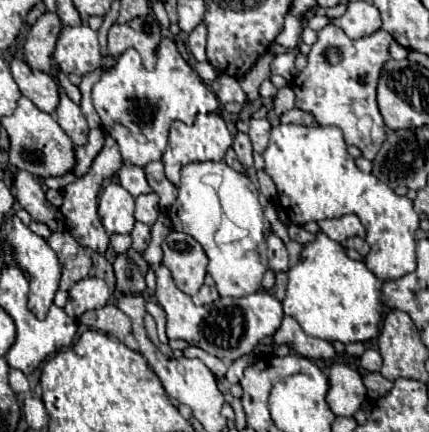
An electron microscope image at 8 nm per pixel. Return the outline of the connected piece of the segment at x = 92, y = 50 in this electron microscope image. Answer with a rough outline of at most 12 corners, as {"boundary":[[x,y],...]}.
{"boundary":[[85,24],[61,30],[53,58],[63,72],[85,76],[117,64],[101,54]]}

